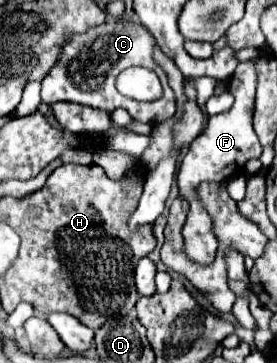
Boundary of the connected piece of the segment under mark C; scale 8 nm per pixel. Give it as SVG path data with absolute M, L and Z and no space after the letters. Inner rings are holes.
M108 16L104 24L94 26L84 34L76 34L66 44L62 44L58 62L42 80L42 102L44 104L74 102L74 104L82 104L106 112L112 112L116 108L126 108L130 116L138 122L148 122L152 126L166 122L176 112L176 100L172 88L168 86L166 74L152 60L152 50L154 50L154 38L138 20L130 20L126 16L122 18ZM130 66L142 66L154 70L162 82L164 96L156 102L134 102L126 96L120 96L120 92L114 86L116 76Z

